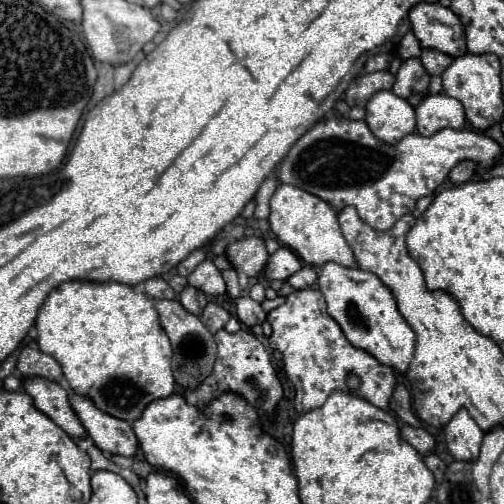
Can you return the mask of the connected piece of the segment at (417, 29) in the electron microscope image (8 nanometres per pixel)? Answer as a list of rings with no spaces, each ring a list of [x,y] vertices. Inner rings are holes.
[[[419,2],[411,8],[409,20],[411,20],[411,30],[417,36],[421,48],[439,50],[453,58],[463,56],[467,52],[463,40],[453,38],[451,26],[461,22],[449,8],[443,8],[441,4]]]

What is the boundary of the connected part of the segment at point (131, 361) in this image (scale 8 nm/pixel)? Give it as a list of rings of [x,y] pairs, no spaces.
[[[65,282],[57,286],[41,304],[35,320],[39,332],[39,348],[53,356],[71,386],[79,396],[93,400],[93,404],[125,422],[135,422],[143,416],[143,410],[159,398],[167,398],[175,392],[175,380],[171,372],[171,344],[159,324],[159,314],[153,300],[147,294],[135,292],[127,284],[119,282]]]

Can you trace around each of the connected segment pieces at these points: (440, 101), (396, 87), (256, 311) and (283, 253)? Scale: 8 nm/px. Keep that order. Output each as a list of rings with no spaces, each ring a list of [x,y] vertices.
[[[427,94],[415,108],[415,114],[421,136],[431,136],[441,128],[461,130],[465,126],[463,104],[447,94]]]
[[[417,58],[405,60],[395,78],[397,80],[393,84],[393,92],[399,98],[409,98],[411,94],[427,94],[429,74],[425,72],[425,68]]]
[[[241,296],[239,300],[237,300],[237,316],[239,316],[239,320],[245,324],[245,326],[255,326],[255,324],[263,324],[265,322],[265,318],[267,318],[267,314],[265,314],[265,310],[261,308],[261,304],[259,302],[255,302],[255,300],[251,300],[249,296]]]
[[[281,246],[273,256],[269,256],[263,276],[267,280],[287,280],[293,272],[297,272],[301,268],[303,268],[301,260],[289,248]]]

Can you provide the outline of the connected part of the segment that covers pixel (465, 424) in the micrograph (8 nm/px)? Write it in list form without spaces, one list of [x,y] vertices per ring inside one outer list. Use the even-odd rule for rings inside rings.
[[[465,408],[459,410],[445,426],[445,442],[447,442],[447,450],[453,454],[455,460],[463,460],[463,462],[477,460],[483,442],[483,432],[475,424],[475,420],[467,414]]]

